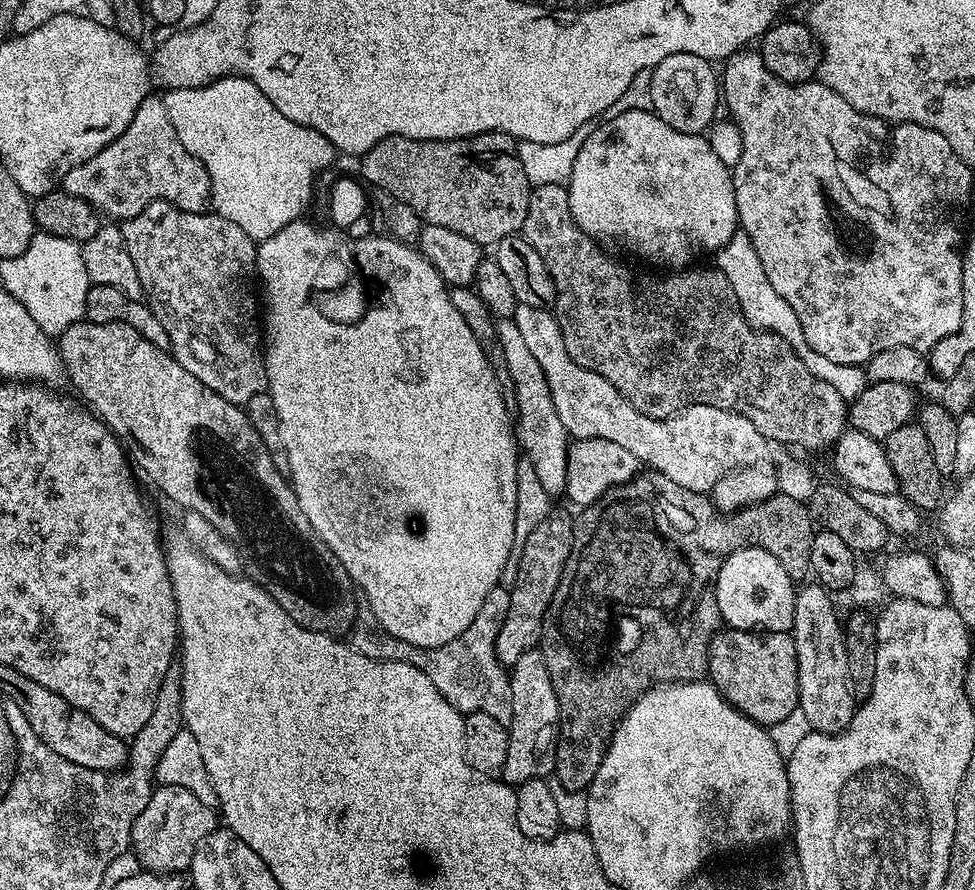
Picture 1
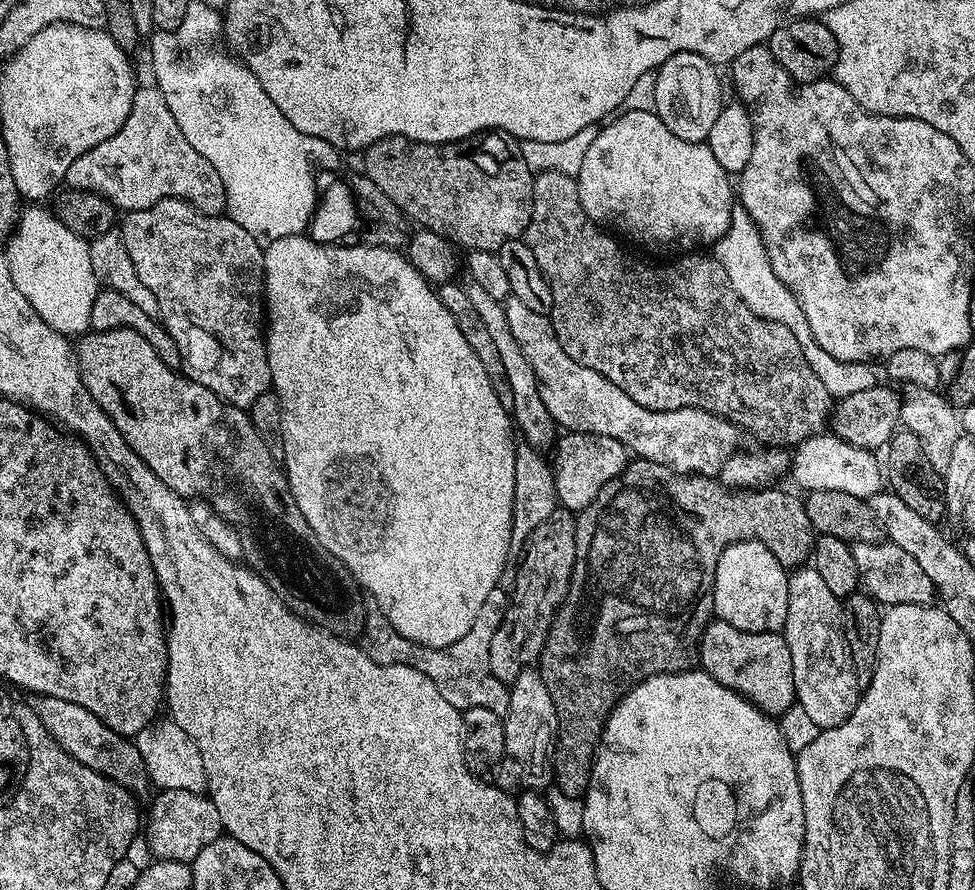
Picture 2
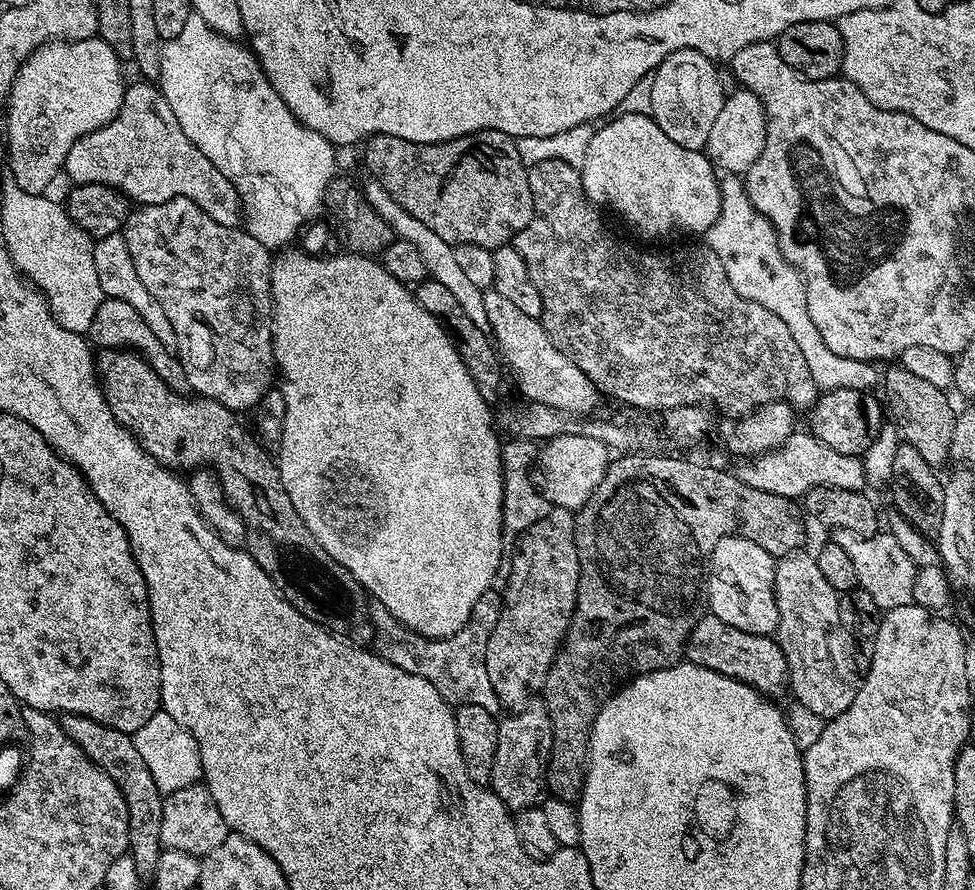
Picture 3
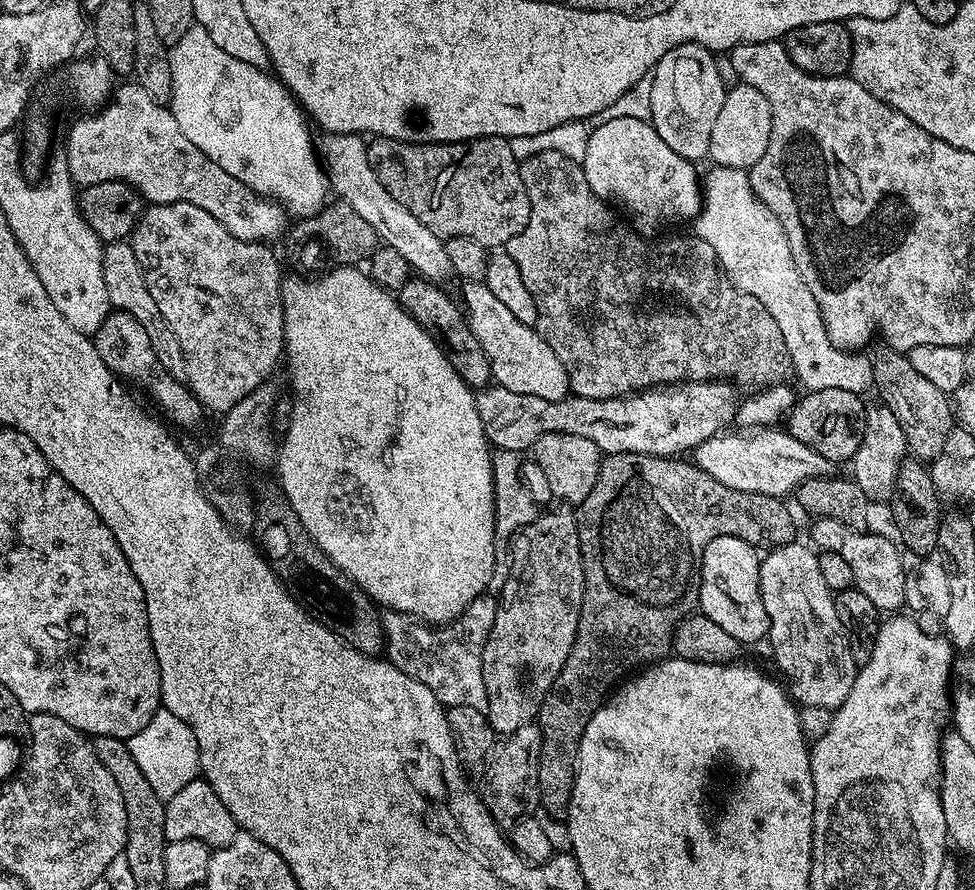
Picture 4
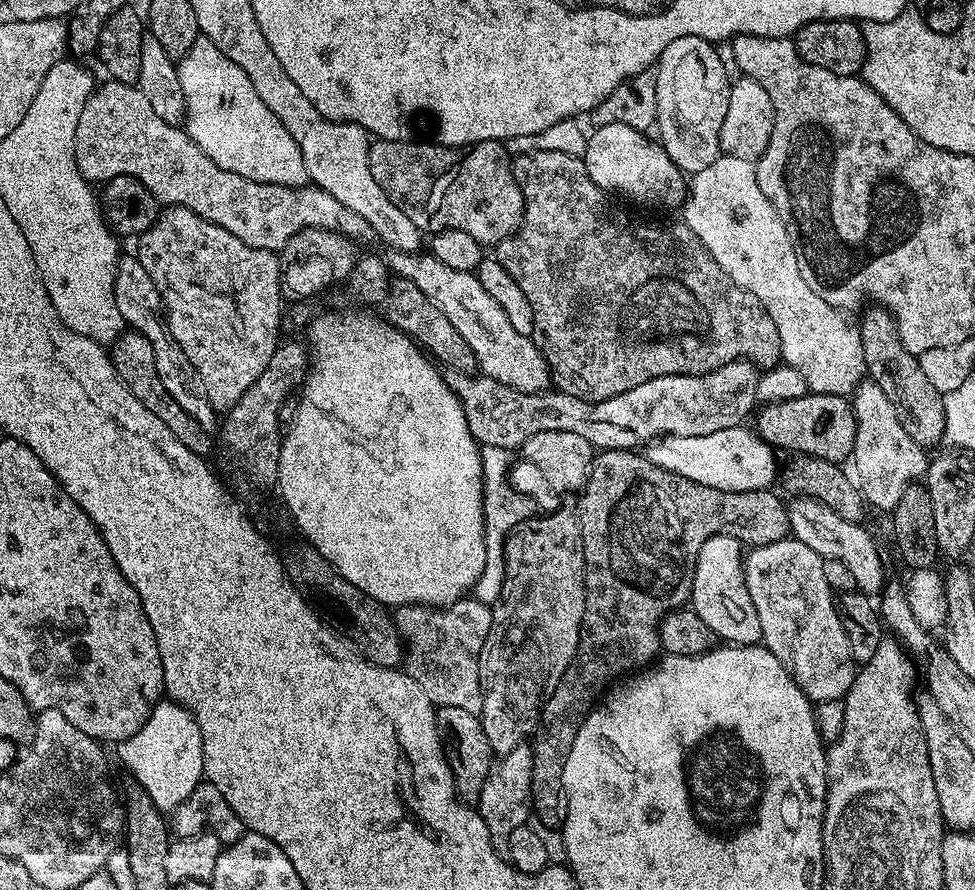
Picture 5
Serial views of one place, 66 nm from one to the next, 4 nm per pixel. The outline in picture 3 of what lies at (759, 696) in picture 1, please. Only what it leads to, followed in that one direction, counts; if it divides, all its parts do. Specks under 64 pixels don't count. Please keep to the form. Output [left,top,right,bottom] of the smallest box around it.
[683,614,790,698]

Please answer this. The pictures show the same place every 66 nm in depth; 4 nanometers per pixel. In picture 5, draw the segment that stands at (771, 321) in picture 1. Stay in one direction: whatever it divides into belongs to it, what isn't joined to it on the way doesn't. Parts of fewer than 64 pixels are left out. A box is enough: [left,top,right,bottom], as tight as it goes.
[683,154,866,397]

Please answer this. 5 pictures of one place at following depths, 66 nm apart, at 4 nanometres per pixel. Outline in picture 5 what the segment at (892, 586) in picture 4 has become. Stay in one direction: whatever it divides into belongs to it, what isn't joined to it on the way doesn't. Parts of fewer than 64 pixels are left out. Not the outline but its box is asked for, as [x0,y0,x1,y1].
[787,496,885,594]

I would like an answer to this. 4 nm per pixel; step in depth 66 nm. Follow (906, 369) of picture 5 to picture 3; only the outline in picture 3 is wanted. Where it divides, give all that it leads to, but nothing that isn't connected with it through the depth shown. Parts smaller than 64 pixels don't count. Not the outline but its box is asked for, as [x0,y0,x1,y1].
[883,366,958,469]

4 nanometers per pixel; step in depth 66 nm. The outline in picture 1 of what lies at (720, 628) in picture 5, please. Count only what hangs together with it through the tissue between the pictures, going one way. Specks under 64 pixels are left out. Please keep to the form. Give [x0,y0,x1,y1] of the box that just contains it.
[716,548,798,633]

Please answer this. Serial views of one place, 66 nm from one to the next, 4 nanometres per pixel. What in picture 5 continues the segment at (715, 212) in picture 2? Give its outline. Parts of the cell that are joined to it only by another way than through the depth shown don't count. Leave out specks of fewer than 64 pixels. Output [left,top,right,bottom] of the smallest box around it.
[583,124,686,205]

